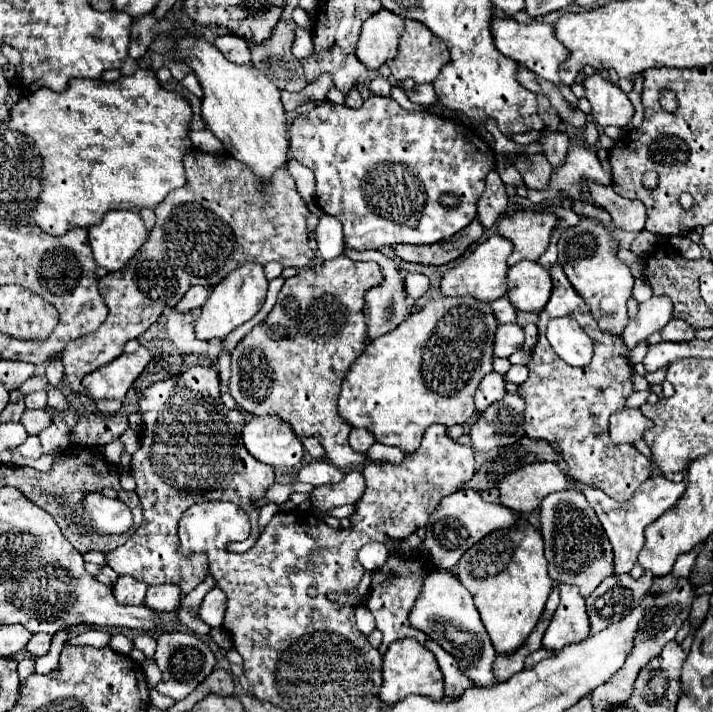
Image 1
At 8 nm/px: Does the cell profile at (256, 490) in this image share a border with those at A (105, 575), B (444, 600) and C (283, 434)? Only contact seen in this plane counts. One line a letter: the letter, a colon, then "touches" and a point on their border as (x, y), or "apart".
A: touches (111, 568)
B: apart
C: touches (249, 452)

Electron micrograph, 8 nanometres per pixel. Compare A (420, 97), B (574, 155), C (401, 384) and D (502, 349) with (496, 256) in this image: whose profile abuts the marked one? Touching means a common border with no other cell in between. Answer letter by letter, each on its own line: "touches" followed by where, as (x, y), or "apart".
A: apart
B: apart
C: touches (466, 295)
D: apart

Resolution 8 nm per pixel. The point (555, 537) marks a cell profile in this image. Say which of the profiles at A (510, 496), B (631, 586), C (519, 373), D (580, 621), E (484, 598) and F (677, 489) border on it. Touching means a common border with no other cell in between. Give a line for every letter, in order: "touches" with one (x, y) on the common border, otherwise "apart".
A: touches (551, 493)
B: touches (599, 584)
C: apart
D: touches (574, 585)
E: touches (545, 556)
F: touches (599, 522)

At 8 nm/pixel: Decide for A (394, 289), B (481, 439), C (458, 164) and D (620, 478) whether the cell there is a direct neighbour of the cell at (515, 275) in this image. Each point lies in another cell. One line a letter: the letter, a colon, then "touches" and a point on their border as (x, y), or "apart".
A: apart
B: apart
C: apart
D: touches (551, 289)

